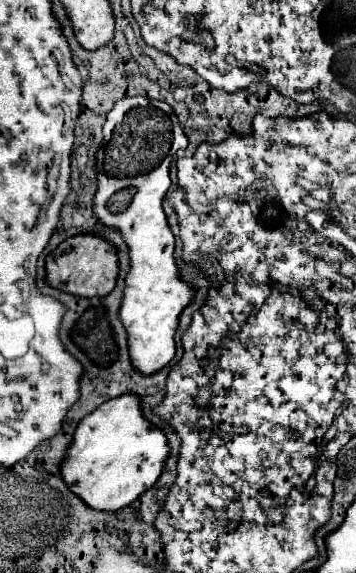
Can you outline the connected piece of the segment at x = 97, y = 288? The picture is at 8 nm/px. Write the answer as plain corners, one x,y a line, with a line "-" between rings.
76,234
64,240
46,258
46,280
50,286
76,296
106,296
114,290
118,280
118,250
112,242
98,234

